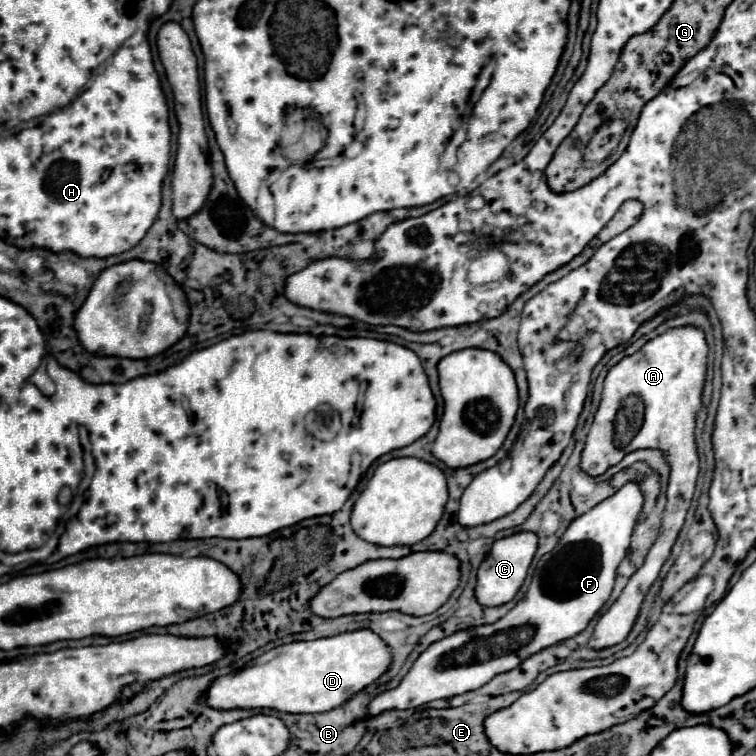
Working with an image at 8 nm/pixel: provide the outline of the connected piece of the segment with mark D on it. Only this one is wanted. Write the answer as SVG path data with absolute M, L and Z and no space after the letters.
M369 629L315 641L293 641L259 655L237 673L213 679L197 703L219 711L269 707L281 713L323 713L349 701L379 679L389 669L389 663L387 643Z

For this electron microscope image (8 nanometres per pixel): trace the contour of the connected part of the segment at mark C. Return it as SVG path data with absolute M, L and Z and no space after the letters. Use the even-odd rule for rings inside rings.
M513 533L511 537L497 539L477 571L477 585L475 585L477 603L481 603L485 607L495 607L495 605L503 605L503 603L511 601L525 581L525 575L533 561L535 551L537 551L535 533Z

